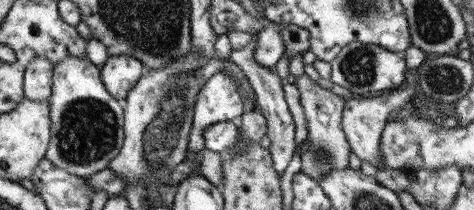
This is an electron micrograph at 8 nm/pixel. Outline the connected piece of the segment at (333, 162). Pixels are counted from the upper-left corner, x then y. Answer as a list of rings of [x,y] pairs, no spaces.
[[[302,74],[296,79],[296,86],[300,93],[300,103],[308,130],[309,146],[306,151],[299,154],[300,171],[308,173],[318,182],[329,175],[334,169],[348,168],[350,164],[350,152],[353,152],[347,135],[342,130],[343,112],[346,110],[350,97],[340,98],[332,90],[320,88],[316,82],[310,80],[310,76]]]

